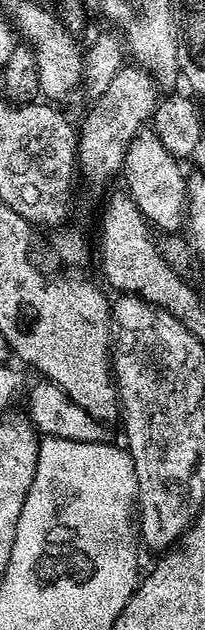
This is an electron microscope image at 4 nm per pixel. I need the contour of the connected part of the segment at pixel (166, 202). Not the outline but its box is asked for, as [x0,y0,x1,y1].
[122,126,187,233]

